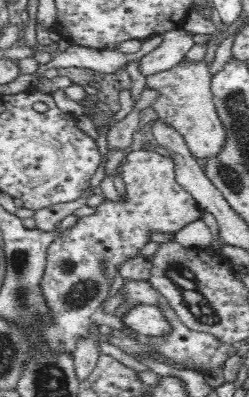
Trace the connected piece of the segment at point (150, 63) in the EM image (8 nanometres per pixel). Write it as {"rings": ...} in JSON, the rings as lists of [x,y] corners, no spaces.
{"rings":[[[169,28],[161,35],[161,41],[140,59],[143,75],[152,74],[173,67],[182,61],[195,43],[194,34],[185,28]]]}

